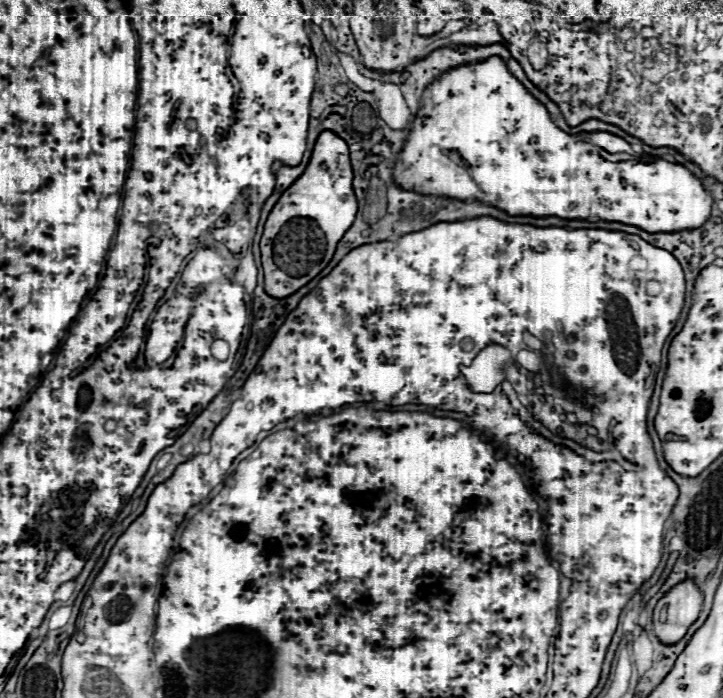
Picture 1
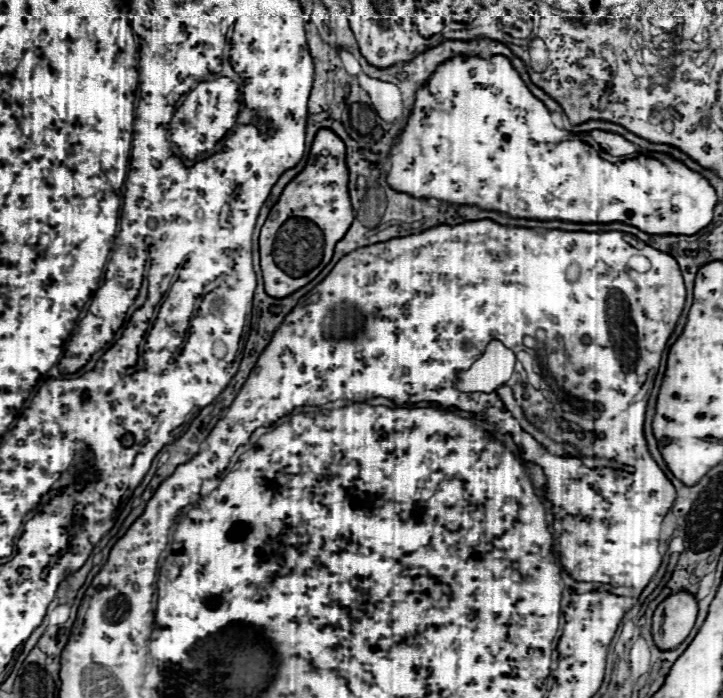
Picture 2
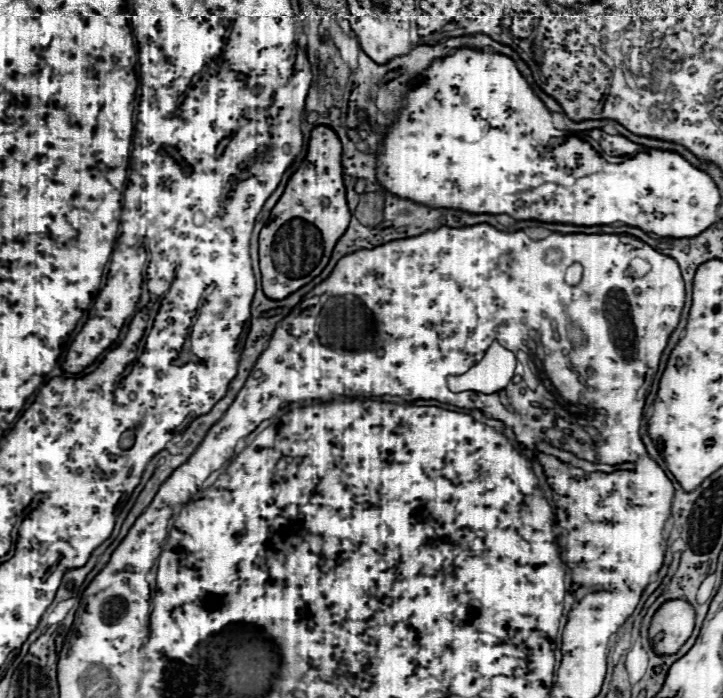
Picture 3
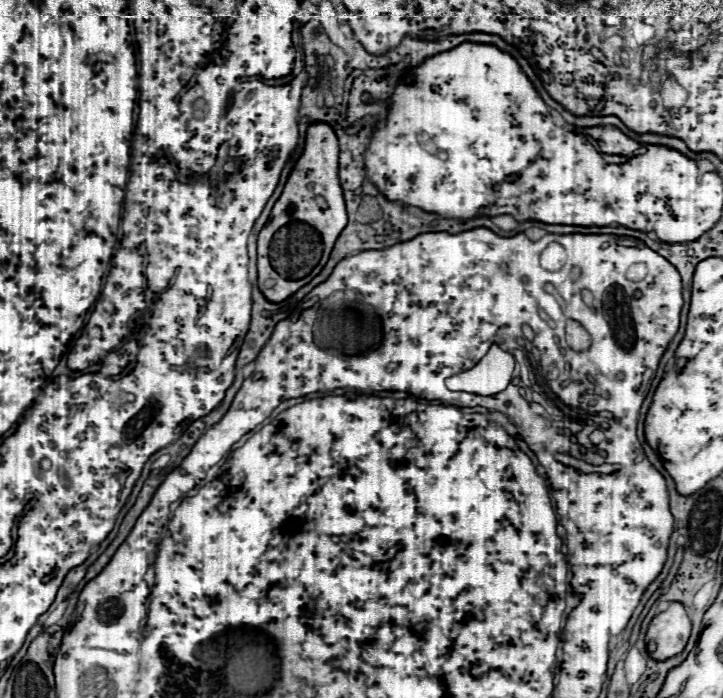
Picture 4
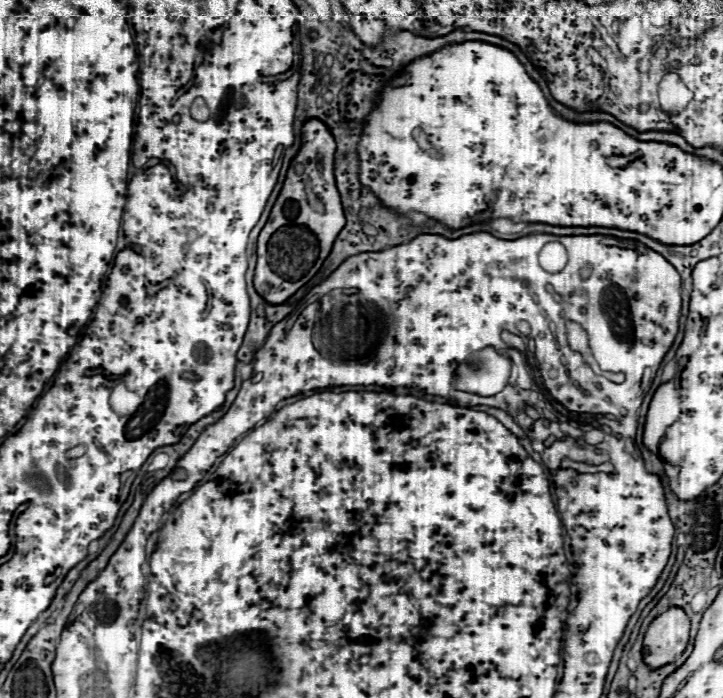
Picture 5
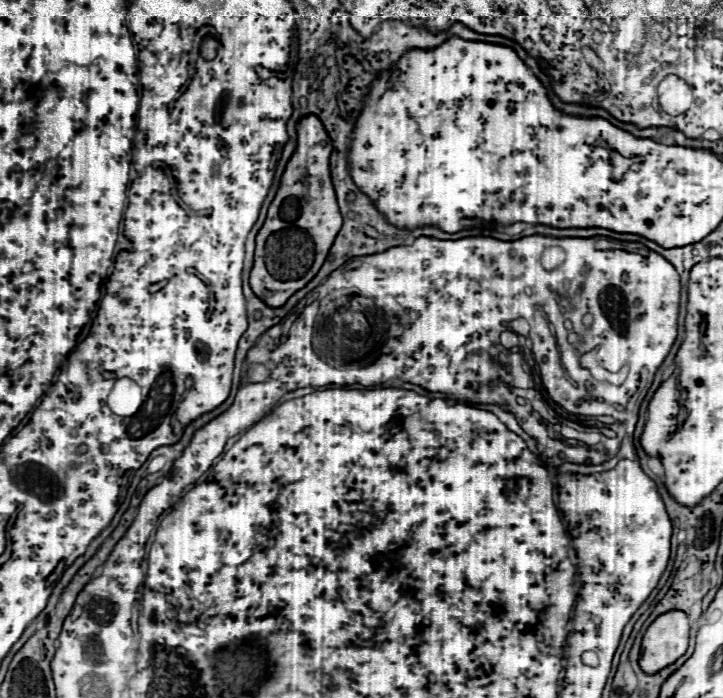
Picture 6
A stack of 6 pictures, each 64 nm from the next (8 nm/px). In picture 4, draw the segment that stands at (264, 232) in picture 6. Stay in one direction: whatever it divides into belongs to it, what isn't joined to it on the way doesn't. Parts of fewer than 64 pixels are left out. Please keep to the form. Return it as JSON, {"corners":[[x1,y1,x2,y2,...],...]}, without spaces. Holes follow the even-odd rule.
{"corners":[[310,124,306,130,306,142,304,152,294,164,284,192,278,198,278,202,272,208,268,224,258,234,258,288,268,300,286,300,296,290,300,290,304,284,308,284,314,276,320,274,324,268,330,250,340,236,340,232,346,228,348,216,346,206,342,198,342,188,338,182,338,140,332,128,328,124]]}

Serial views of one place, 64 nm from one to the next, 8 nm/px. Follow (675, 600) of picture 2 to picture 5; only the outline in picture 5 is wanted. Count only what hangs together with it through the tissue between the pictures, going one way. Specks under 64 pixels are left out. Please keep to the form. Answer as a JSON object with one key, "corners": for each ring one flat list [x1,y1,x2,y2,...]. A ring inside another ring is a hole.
{"corners":[[668,608,654,618,644,634,644,664,648,668,662,668,686,650,690,632,690,618,682,608]]}

